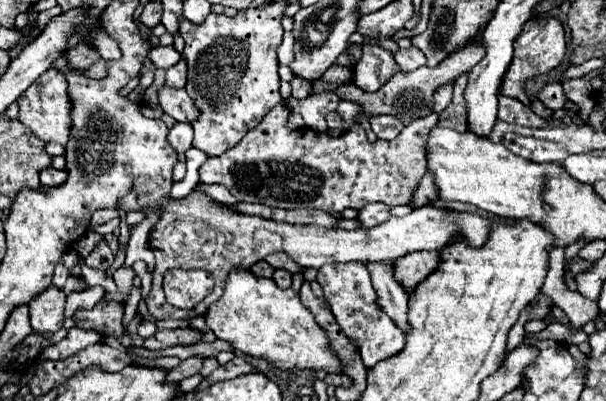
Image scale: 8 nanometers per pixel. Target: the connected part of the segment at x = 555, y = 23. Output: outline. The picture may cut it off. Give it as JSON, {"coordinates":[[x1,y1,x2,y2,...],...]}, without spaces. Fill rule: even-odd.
{"coordinates":[[534,17,526,27,526,33,518,35,516,43,514,43,514,59,512,65,504,77,502,83,502,95,508,97,516,97,522,103,528,103,528,97,524,97,524,81,542,73,548,73,552,69,556,69,566,55,566,33,564,33,564,25,560,19,556,17]]}

